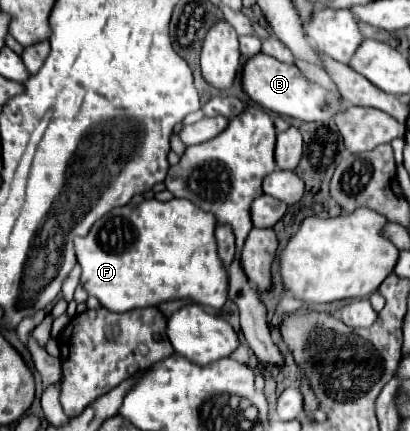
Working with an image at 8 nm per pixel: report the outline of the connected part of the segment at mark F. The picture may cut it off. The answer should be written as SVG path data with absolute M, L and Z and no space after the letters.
M155 198L143 200L137 206L113 208L97 220L89 234L75 238L75 254L81 266L81 286L89 296L95 296L103 308L111 312L129 312L133 308L157 306L167 300L191 300L203 306L221 308L227 300L227 272L221 266L215 244L215 218L213 214L193 206L183 198L159 202Z

